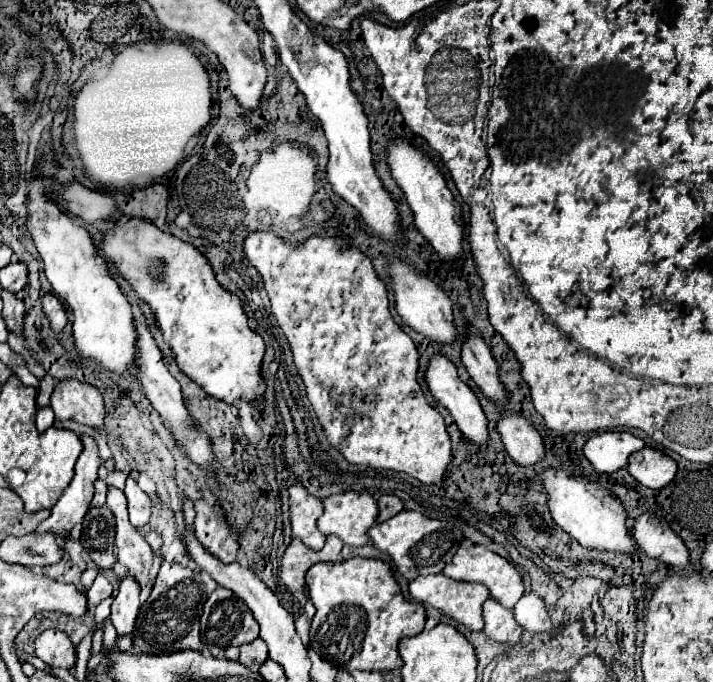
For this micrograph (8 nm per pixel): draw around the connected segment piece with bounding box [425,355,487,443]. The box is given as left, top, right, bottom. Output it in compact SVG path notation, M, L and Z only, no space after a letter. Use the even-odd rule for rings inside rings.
M433 355L427 363L425 369L425 381L429 387L429 393L433 395L433 399L437 403L441 403L443 407L447 407L447 411L453 415L457 427L461 429L461 433L471 439L473 443L487 443L487 419L485 413L475 397L475 393L469 389L467 383L463 383L457 375L457 367L445 357L445 355Z

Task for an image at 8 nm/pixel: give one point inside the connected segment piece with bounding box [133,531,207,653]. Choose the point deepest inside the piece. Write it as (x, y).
(169, 621)

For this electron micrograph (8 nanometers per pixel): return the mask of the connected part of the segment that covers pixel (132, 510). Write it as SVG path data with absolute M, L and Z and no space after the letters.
M131 477L127 479L125 495L129 501L129 519L133 527L141 529L149 521L149 515L151 515L151 505L153 505L151 497L145 491L141 491L141 487Z

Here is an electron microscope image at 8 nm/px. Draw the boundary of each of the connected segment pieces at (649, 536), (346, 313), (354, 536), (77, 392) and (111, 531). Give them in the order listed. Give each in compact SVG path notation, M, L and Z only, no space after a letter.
M639 515L631 533L645 555L655 557L675 569L689 565L689 551L683 539L673 533L665 519L659 519L655 515Z
M257 231L245 239L243 253L263 277L273 315L291 345L295 367L307 387L307 397L325 429L329 443L335 445L349 463L403 471L427 485L441 483L443 471L451 461L451 439L443 417L425 401L417 383L417 347L393 321L385 283L373 271L371 261L355 247L341 247L339 243L347 241L343 237L309 237L301 243L301 247L289 247L271 231Z
M345 491L325 499L325 511L317 525L323 535L337 535L343 543L361 547L369 543L367 531L375 525L377 513L373 495Z
M63 379L57 383L51 395L51 409L55 419L73 419L87 427L99 427L105 419L105 407L99 389L77 379Z
M105 505L91 507L85 515L81 545L99 569L111 569L115 565L115 519Z

